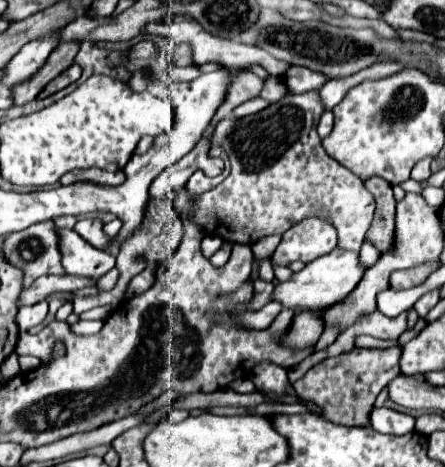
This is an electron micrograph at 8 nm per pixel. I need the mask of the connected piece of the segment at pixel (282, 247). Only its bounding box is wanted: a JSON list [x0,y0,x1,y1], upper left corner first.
[270,217,338,267]

